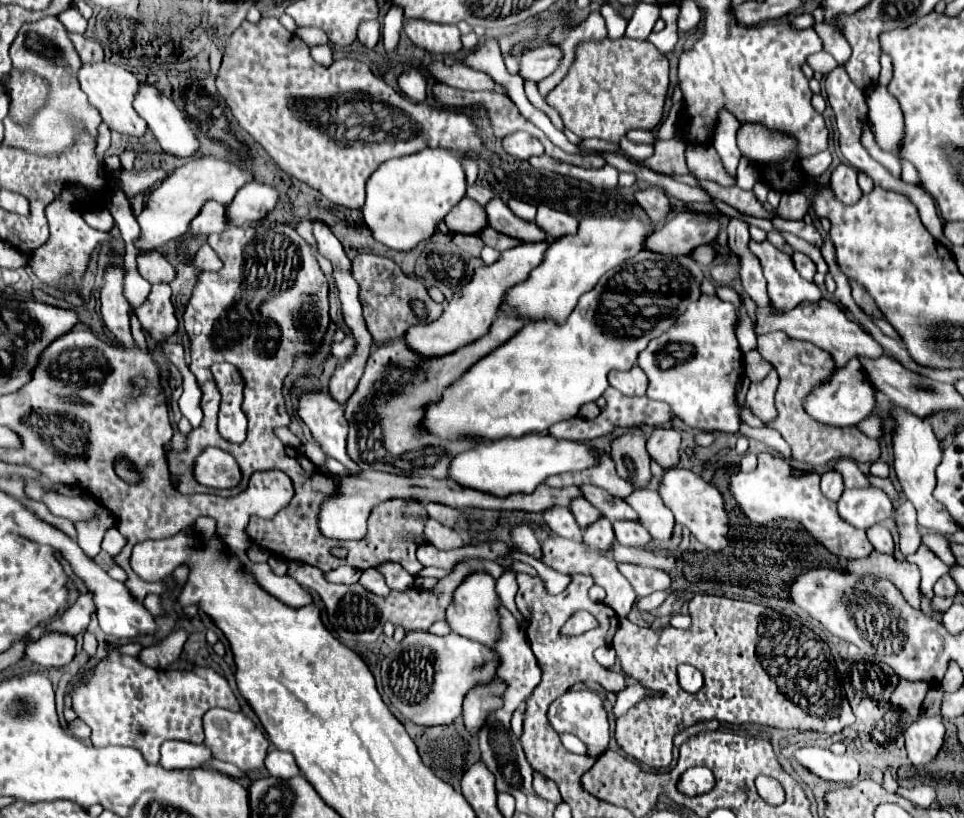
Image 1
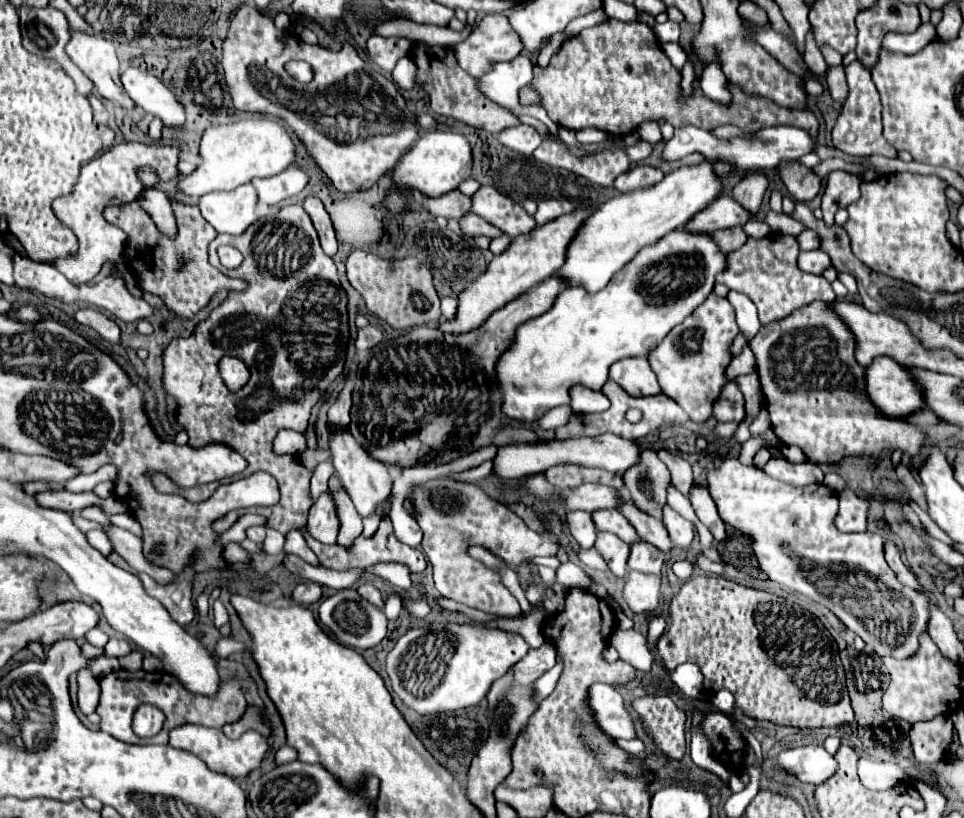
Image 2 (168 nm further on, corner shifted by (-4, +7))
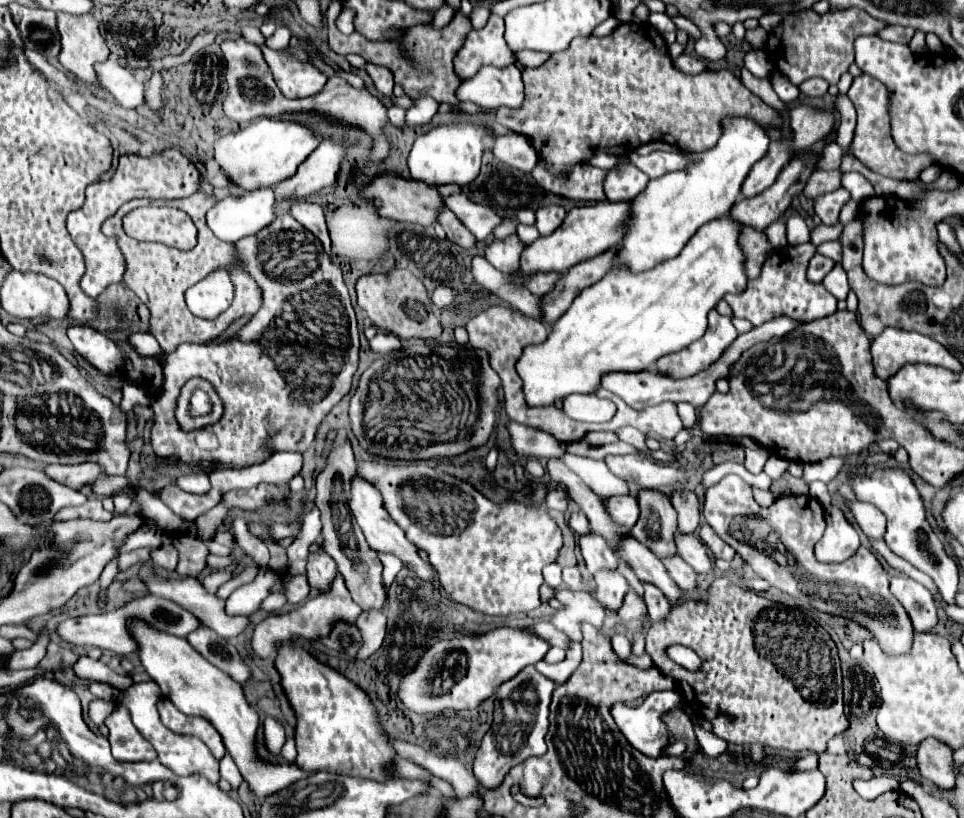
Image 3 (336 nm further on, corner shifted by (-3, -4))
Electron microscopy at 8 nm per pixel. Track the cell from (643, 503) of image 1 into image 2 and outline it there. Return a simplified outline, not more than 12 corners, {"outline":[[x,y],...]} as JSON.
{"outline":[[671,507],[663,509],[663,523],[677,547],[689,549],[695,537],[691,521]]}

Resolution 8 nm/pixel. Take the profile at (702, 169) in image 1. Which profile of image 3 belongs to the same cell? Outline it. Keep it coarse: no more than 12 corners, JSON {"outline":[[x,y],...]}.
{"outline":[[858,172],[844,174],[842,186],[852,200],[874,196],[874,186]]}

